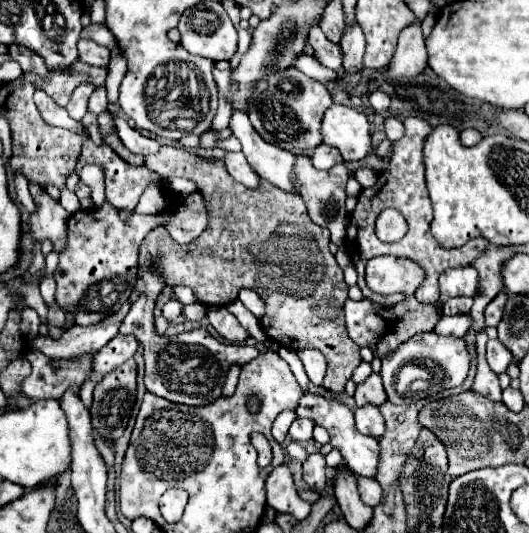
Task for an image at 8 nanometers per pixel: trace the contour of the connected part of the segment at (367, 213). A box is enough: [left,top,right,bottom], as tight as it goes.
[345,118,487,308]

